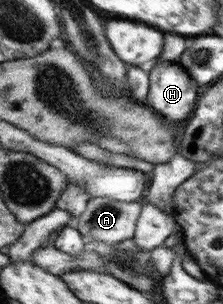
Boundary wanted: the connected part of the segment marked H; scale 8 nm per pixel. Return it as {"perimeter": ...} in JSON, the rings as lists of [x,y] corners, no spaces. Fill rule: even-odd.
{"perimeter":[[[158,64],[147,72],[149,80],[145,102],[166,120],[178,122],[190,116],[198,92],[196,82],[176,64]]]}

